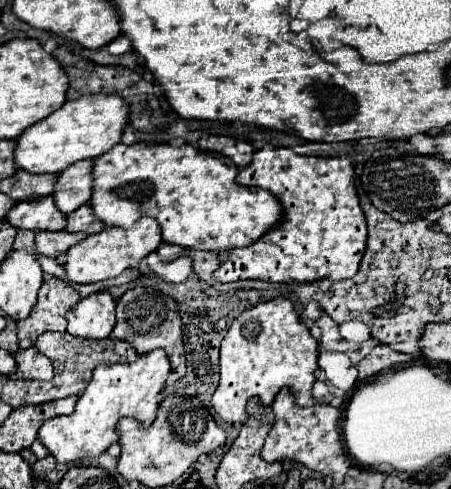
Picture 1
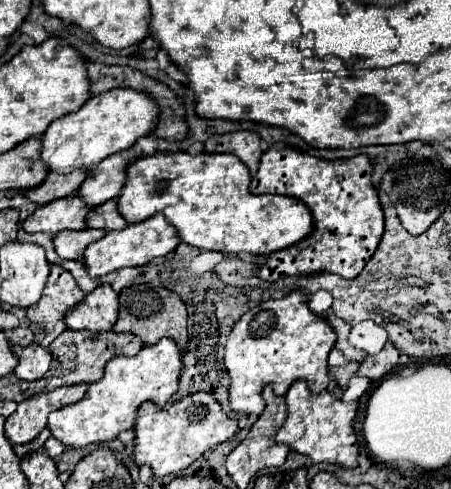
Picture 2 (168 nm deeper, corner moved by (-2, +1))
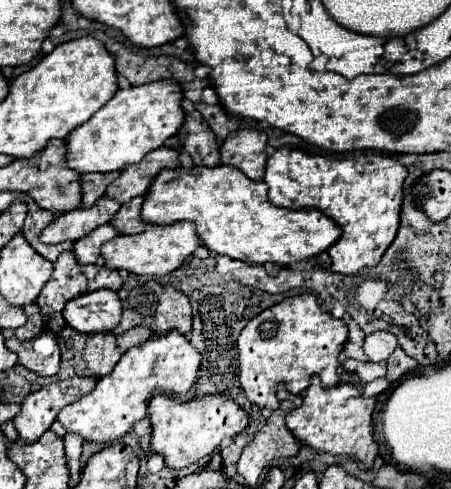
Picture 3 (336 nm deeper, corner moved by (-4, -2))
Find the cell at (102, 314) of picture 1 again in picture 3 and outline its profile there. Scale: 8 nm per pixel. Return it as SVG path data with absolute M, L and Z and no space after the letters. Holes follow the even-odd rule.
M98 289L92 293L84 293L64 307L66 323L80 333L100 333L112 331L120 321L122 303L118 293L112 289Z

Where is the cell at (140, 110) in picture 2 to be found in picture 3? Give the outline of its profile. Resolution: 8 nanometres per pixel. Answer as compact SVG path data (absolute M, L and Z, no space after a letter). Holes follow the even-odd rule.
M174 81L118 89L94 117L66 135L66 165L76 173L108 173L120 171L130 163L140 163L146 153L162 147L180 129L184 121L180 99L182 89Z

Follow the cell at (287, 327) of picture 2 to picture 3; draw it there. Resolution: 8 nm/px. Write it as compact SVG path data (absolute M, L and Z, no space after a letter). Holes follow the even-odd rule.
M312 293L288 297L250 319L238 335L240 385L250 403L262 409L278 409L276 385L284 383L294 395L310 385L310 377L322 377L324 387L338 383L338 355L346 343L348 329L342 319L324 313Z

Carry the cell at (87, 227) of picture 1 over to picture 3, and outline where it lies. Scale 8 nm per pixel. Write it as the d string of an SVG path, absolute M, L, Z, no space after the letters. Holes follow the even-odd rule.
M134 197L128 203L124 203L118 213L112 217L110 225L116 225L116 229L124 235L132 235L132 233L142 233L146 223L140 219L140 207L142 207L144 197Z

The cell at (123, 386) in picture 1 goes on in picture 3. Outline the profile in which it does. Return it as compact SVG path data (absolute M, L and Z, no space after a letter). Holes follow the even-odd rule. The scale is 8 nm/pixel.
M170 331L162 337L152 335L144 345L126 351L112 373L98 379L92 393L66 405L56 419L68 433L76 433L84 441L116 443L146 417L146 405L154 395L166 393L174 399L186 395L190 385L196 381L200 361L200 353L178 331Z

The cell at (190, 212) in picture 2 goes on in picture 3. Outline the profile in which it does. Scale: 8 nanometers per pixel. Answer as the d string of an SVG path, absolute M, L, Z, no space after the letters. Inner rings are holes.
M198 165L196 173L182 167L162 169L150 183L140 217L158 225L192 221L200 241L212 253L258 265L268 261L288 265L310 259L328 249L340 235L338 225L318 209L294 211L270 205L268 185L264 181L252 181L232 165Z

